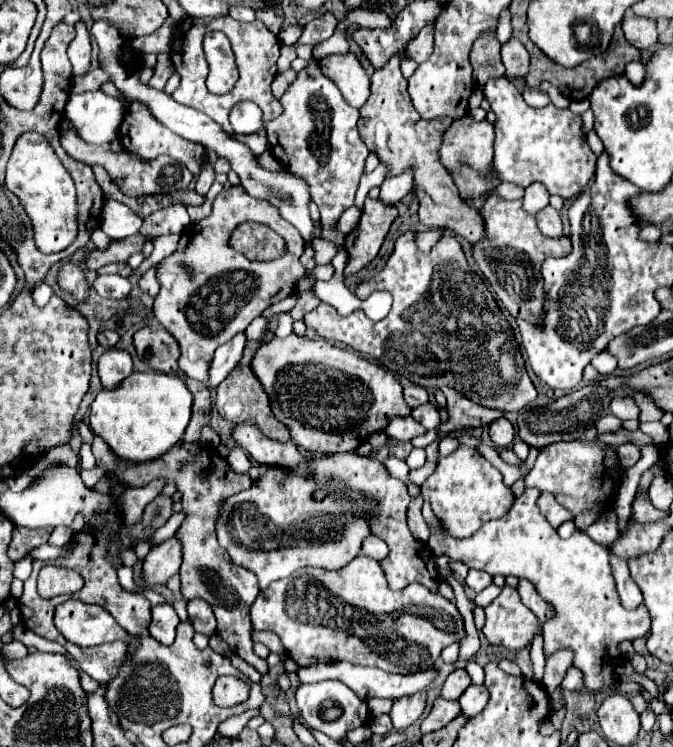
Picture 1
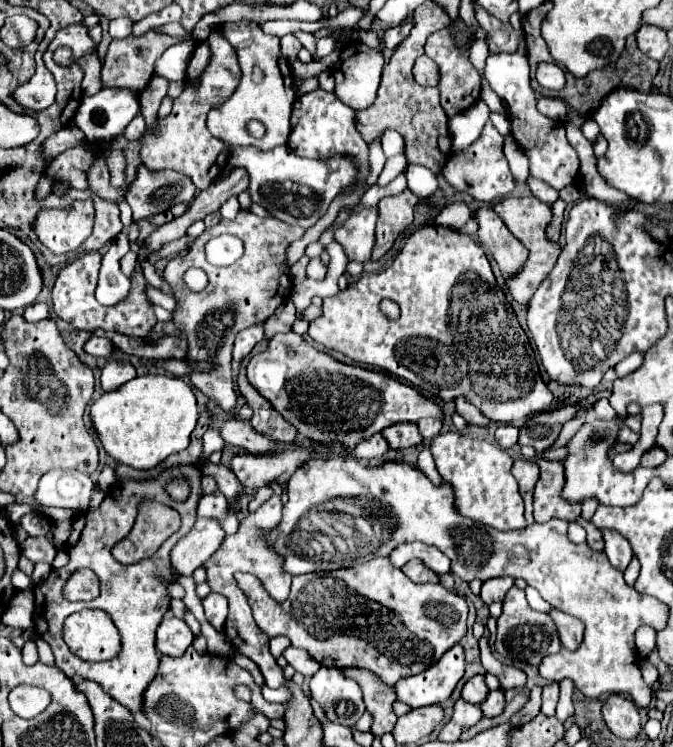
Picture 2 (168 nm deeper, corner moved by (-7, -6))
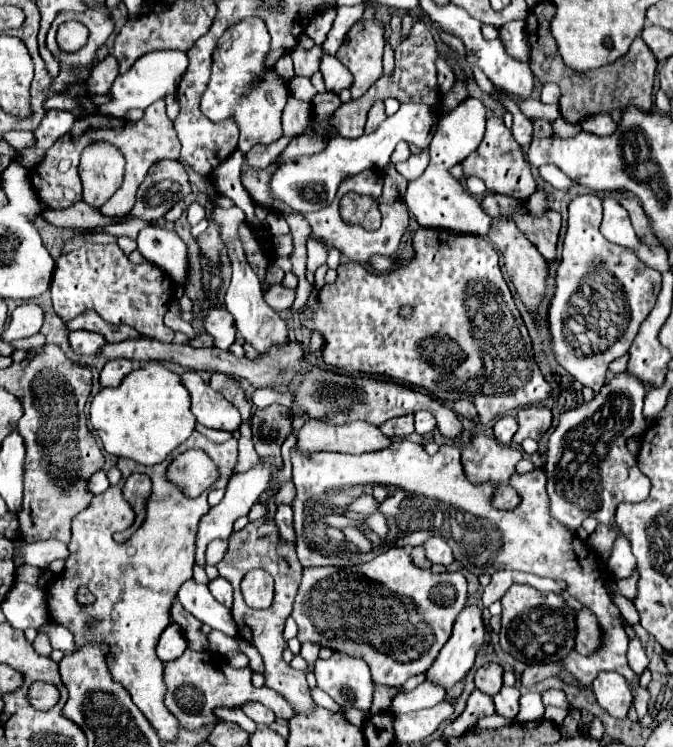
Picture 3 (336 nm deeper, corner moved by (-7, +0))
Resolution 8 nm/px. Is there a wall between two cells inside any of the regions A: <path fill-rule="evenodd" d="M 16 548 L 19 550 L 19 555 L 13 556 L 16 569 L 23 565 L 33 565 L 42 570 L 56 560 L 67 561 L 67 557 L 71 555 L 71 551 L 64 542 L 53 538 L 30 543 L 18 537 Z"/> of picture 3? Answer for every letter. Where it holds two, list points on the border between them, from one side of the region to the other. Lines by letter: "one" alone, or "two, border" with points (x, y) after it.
A: one

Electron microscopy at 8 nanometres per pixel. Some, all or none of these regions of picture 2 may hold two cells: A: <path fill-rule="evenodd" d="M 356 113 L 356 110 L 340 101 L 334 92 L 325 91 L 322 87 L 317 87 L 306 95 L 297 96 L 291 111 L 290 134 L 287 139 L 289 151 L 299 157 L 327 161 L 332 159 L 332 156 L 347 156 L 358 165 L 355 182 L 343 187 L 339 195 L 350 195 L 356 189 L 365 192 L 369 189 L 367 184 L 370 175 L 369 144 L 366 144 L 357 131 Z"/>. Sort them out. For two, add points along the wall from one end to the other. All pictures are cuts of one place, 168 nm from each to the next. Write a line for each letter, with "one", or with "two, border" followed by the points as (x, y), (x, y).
A: one

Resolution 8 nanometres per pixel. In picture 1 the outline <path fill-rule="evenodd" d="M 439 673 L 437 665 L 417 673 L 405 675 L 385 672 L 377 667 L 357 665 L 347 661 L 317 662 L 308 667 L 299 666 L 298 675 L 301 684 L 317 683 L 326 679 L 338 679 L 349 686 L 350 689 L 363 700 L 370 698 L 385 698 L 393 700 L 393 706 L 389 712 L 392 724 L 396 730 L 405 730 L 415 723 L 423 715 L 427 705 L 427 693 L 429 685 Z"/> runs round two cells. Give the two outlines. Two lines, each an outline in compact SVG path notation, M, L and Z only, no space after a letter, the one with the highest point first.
M347 661L335 662L317 662L308 665L308 667L299 666L298 675L301 684L317 683L326 679L338 679L349 686L350 689L363 700L370 698L385 698L396 700L403 696L412 696L415 693L428 691L429 685L433 682L439 673L437 665L417 673L408 673L405 675L385 672L377 667L357 665Z
M419 692L412 696L403 696L393 700L393 706L389 712L392 724L396 730L405 730L415 723L423 715L427 705L427 693Z

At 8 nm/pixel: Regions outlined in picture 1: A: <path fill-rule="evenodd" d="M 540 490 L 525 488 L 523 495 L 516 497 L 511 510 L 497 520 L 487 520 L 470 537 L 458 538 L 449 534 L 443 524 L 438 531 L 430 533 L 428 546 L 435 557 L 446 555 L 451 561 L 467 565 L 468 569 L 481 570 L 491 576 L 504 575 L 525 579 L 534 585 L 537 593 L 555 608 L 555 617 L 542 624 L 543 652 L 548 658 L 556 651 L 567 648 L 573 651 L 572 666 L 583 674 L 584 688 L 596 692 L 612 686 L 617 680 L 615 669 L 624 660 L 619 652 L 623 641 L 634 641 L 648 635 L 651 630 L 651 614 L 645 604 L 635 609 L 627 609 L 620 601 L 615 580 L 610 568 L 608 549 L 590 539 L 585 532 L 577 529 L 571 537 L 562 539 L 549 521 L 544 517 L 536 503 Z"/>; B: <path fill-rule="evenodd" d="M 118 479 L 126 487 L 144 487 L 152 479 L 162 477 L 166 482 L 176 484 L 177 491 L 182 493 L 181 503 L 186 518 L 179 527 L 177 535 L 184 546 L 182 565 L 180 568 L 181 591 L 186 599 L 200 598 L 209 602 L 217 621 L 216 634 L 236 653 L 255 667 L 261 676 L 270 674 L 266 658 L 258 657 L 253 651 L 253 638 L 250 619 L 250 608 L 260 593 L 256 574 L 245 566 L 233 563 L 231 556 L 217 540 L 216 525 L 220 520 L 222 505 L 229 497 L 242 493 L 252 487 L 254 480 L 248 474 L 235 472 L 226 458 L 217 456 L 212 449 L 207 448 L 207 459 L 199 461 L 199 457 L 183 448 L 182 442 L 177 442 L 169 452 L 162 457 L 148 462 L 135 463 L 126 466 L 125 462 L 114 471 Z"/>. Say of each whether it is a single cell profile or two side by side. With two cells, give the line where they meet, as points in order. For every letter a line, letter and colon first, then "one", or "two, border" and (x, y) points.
A: one
B: one

